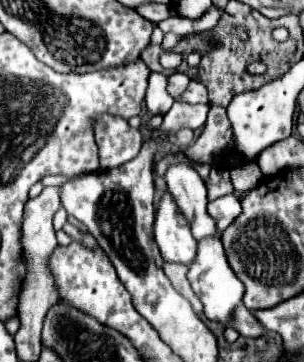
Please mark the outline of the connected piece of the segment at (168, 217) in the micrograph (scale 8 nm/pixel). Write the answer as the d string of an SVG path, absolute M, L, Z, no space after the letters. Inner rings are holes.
M170 192L162 196L156 208L154 236L166 262L178 262L186 266L192 264L198 244L190 232L188 220L178 212L178 206L174 204Z

